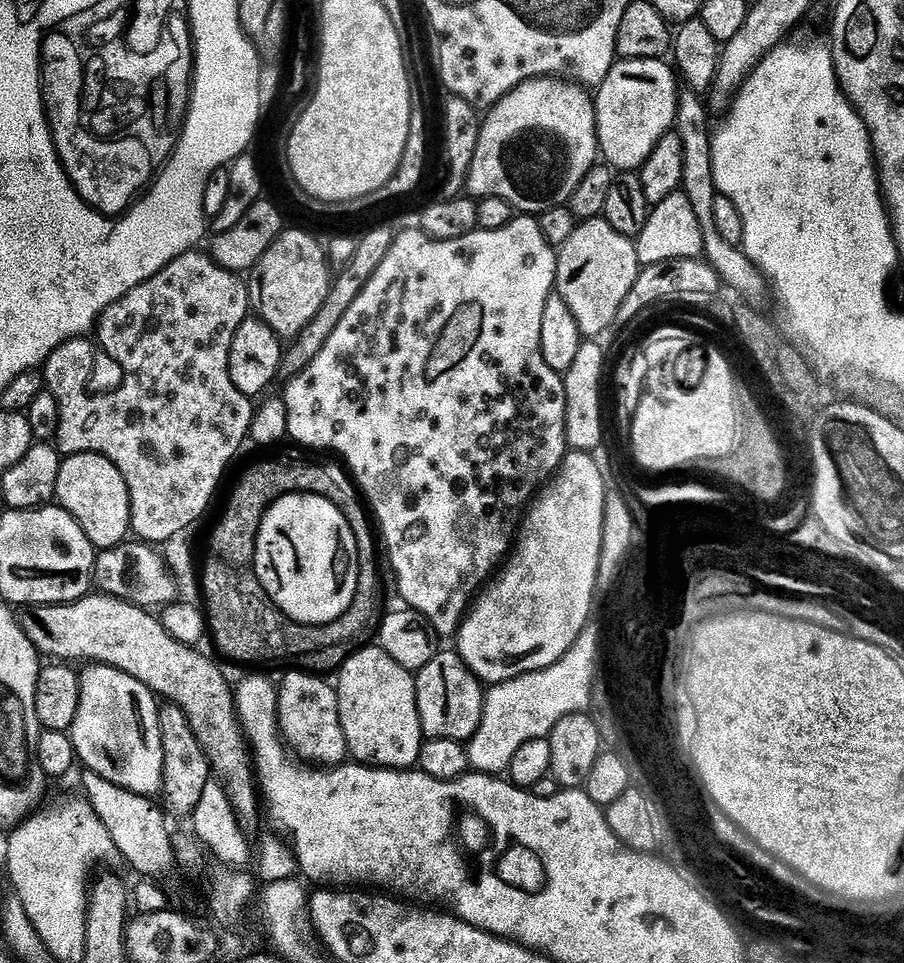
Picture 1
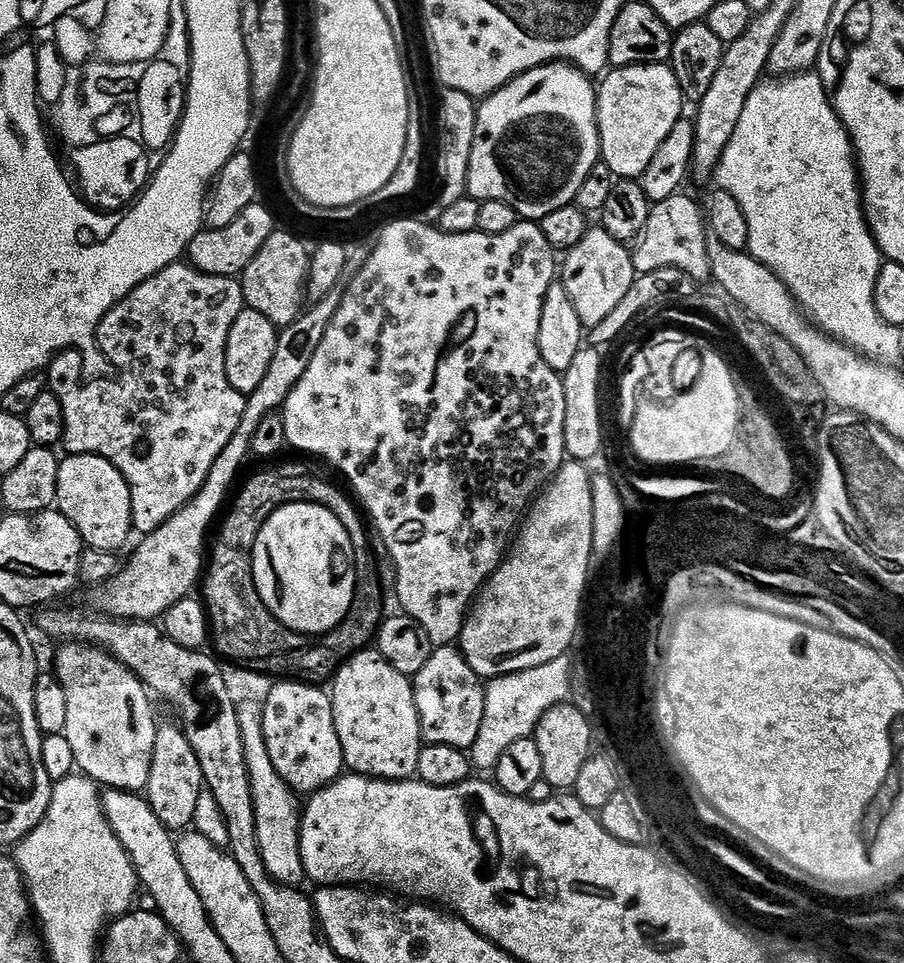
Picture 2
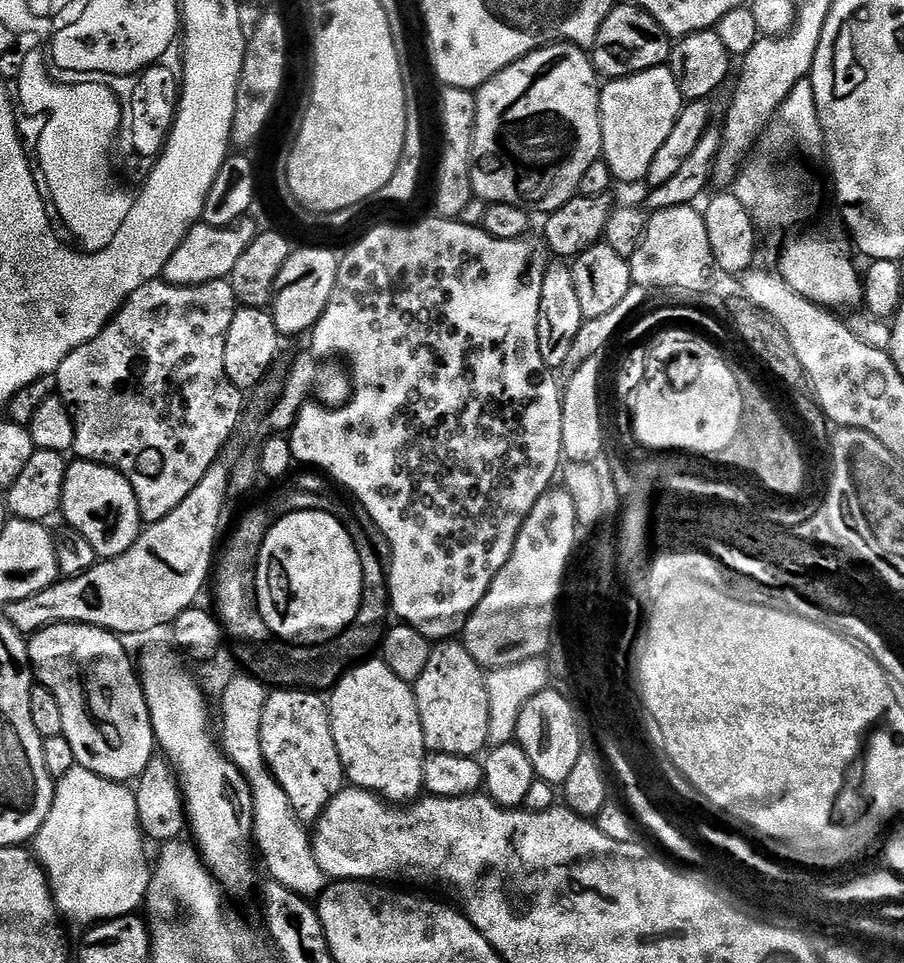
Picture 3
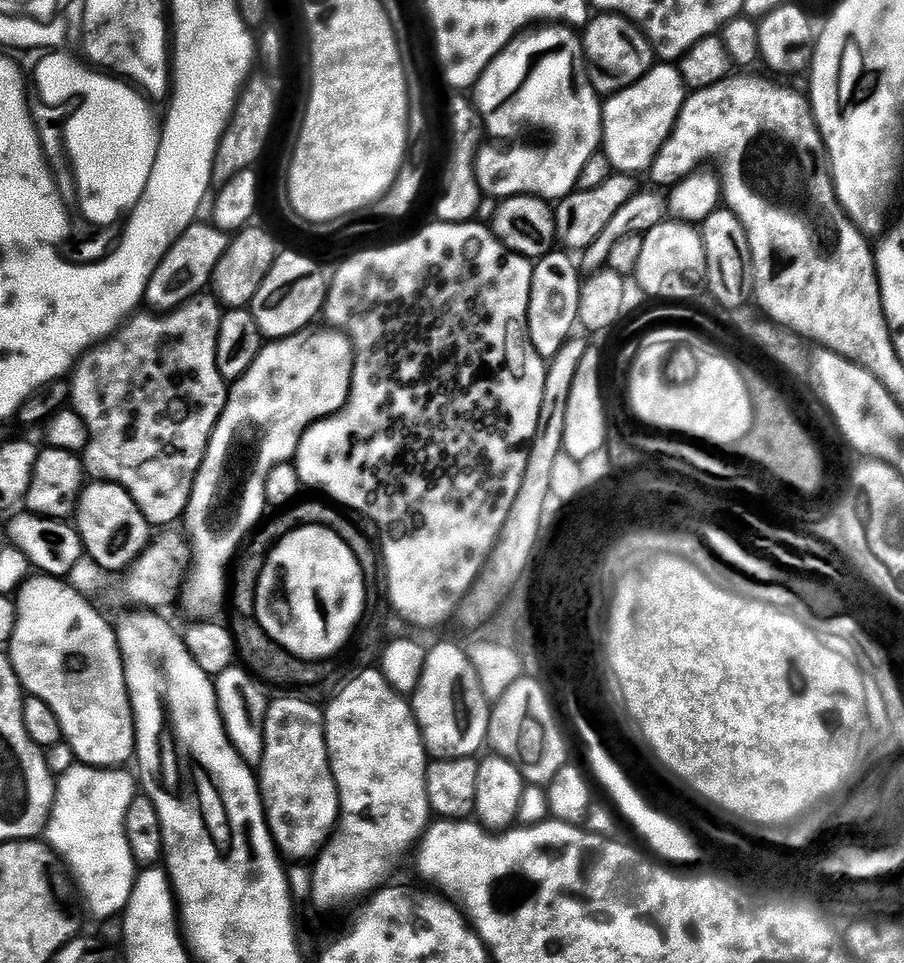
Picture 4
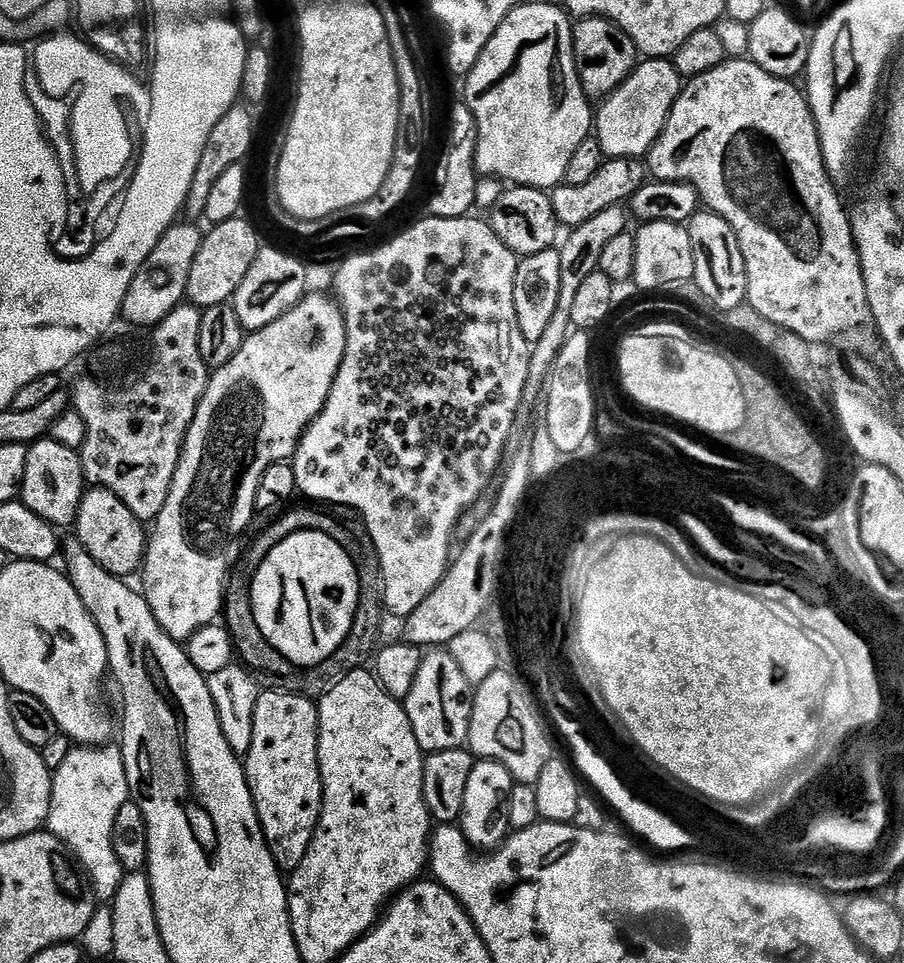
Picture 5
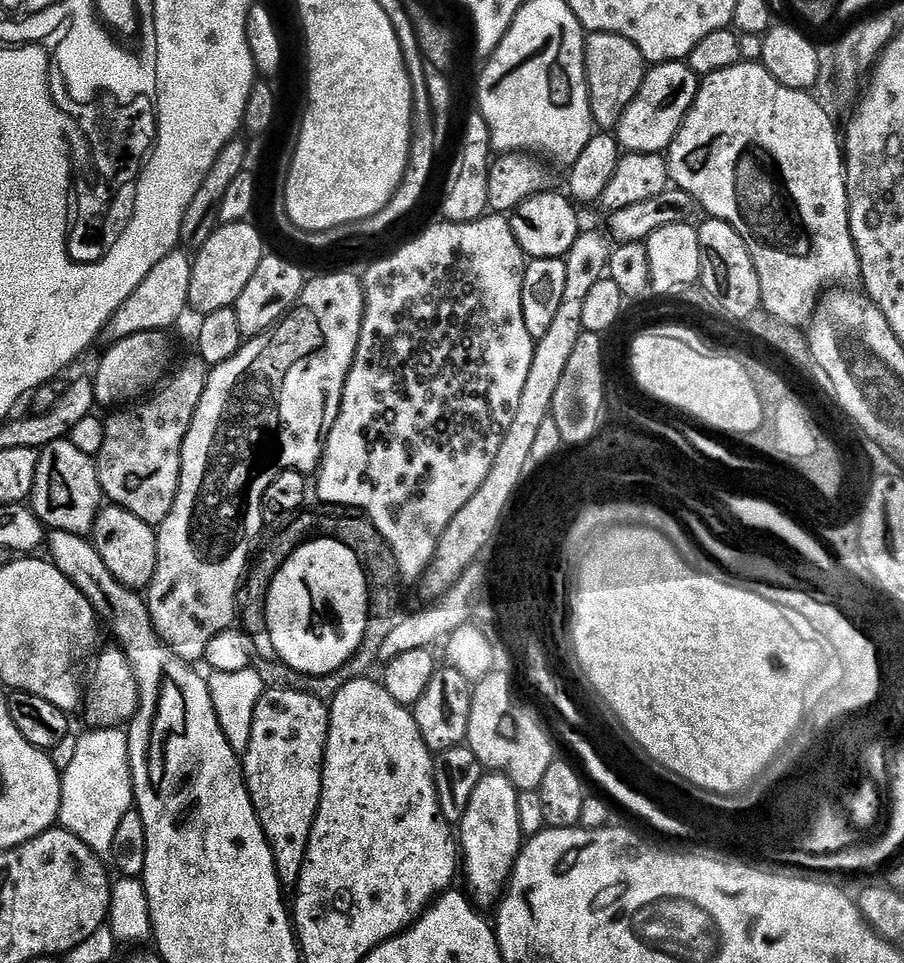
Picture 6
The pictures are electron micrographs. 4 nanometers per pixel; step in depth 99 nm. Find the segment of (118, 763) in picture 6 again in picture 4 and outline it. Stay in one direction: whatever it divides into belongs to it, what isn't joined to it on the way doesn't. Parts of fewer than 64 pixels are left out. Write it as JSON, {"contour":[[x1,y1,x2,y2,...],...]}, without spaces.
{"contour":[[77,762,56,780,56,797,48,816,46,843,60,857,63,867,72,871,85,910,100,920,123,913,138,875,126,836,126,810,138,794,138,780,124,771,128,770,91,768]]}

